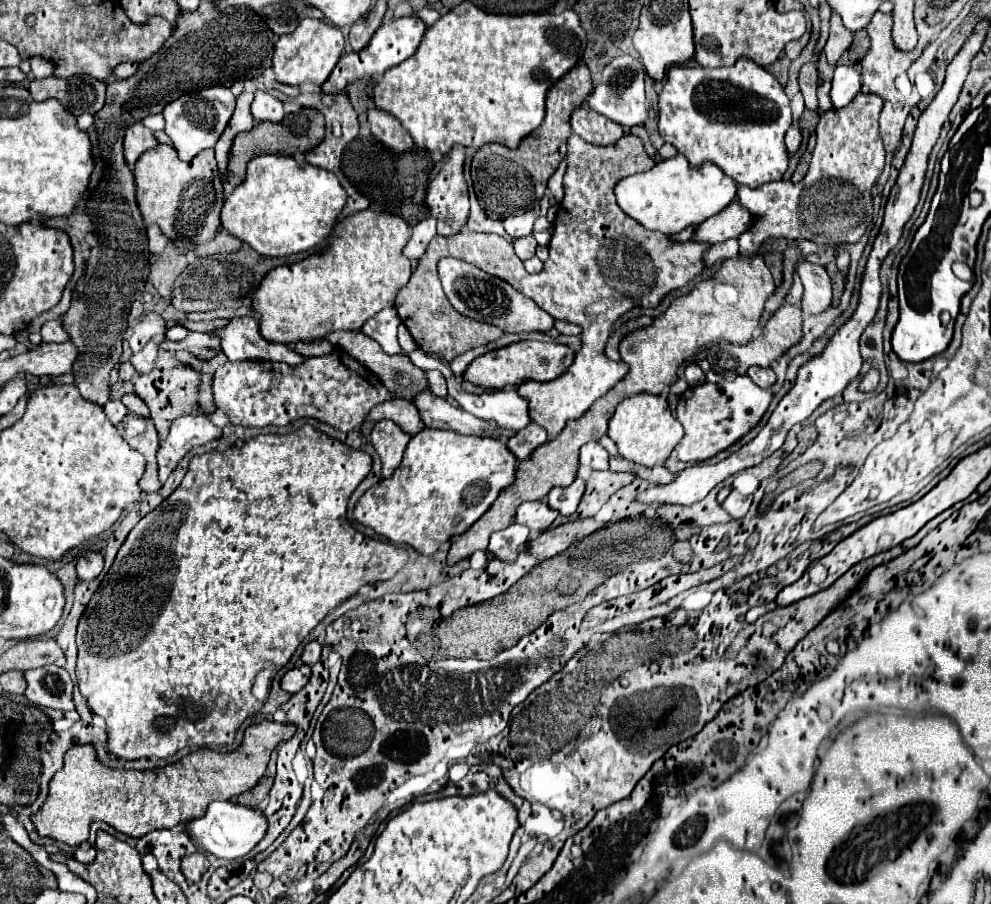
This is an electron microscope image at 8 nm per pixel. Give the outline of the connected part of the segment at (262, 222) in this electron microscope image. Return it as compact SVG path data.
M259 155L249 161L243 183L235 187L233 193L225 199L225 205L221 209L221 225L257 253L265 257L285 257L291 253L307 251L309 247L321 243L329 235L329 227L337 221L345 199L345 189L339 185L337 177L331 171L315 167L311 163L299 163L287 155Z

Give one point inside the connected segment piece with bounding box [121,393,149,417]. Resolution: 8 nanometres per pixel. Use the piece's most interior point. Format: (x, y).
(134, 404)

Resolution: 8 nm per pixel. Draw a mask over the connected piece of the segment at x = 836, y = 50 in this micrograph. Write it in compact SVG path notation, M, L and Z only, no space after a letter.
M831 15L831 31L829 31L829 39L825 45L825 55L829 63L837 63L837 59L843 55L843 51L847 51L847 47L851 45L853 35L851 31L847 31L839 19L839 15Z

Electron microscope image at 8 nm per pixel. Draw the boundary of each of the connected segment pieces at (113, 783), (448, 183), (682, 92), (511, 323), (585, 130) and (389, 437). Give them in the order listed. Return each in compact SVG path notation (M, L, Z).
M261 721L257 725L251 725L245 729L243 743L239 749L231 753L217 753L209 749L199 749L195 753L185 755L177 763L165 765L161 769L151 771L125 771L125 769L111 769L97 761L93 745L75 745L71 747L63 757L63 767L53 775L49 783L49 795L41 809L31 815L33 825L37 827L41 837L51 837L61 843L67 843L71 847L77 847L79 843L87 841L89 837L89 825L91 821L105 821L117 831L129 835L129 837L143 837L149 831L155 829L173 829L183 823L189 823L193 819L199 819L205 815L207 805L211 801L225 801L231 797L241 795L243 791L251 789L265 773L271 751L285 739L291 739L295 733L293 725L283 725L275 721Z
M453 147L429 173L429 189L425 201L431 215L437 217L437 233L443 237L459 233L469 219L469 193L467 193L467 183L463 179L463 159L465 159L465 149Z
M747 57L737 59L729 67L687 67L675 65L667 73L667 81L659 93L659 135L665 143L673 145L681 155L687 157L693 169L703 163L717 165L735 183L747 187L761 187L769 181L779 181L789 165L789 153L785 149L783 137L791 125L789 97L785 95L781 83L765 67L753 63Z
M445 257L439 261L439 277L441 277L447 299L461 315L491 323L491 325L503 329L505 333L549 331L553 327L555 319L549 313L545 313L535 301L521 295L507 281L503 281L491 273L485 273L481 269L475 269L471 263L465 263L465 261L459 261L453 257Z
M575 109L571 115L571 129L581 139L593 145L613 145L617 143L625 131L619 123L591 111L591 109Z
M379 421L375 423L371 431L371 445L375 447L377 455L381 457L383 463L383 477L391 477L393 471L401 465L405 445L409 443L411 435L401 431L395 423L391 421Z

